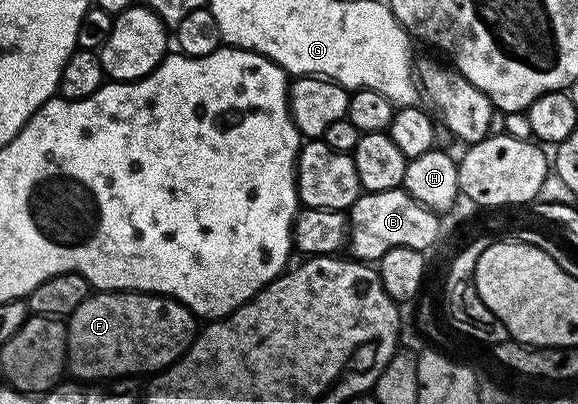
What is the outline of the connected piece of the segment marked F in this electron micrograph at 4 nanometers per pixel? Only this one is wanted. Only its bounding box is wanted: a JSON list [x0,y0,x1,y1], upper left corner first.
[66,292,197,382]

